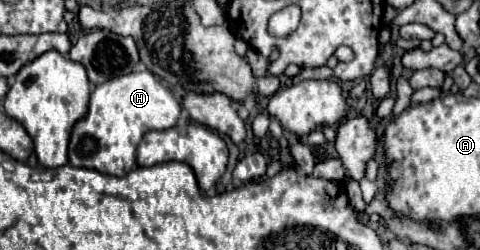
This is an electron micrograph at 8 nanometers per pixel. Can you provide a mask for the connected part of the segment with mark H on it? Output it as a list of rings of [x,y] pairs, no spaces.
[[[150,71],[113,77],[93,89],[87,117],[73,127],[69,141],[69,163],[73,167],[123,177],[135,167],[135,149],[143,135],[153,129],[163,131],[175,127],[179,115],[179,101],[171,89]]]

